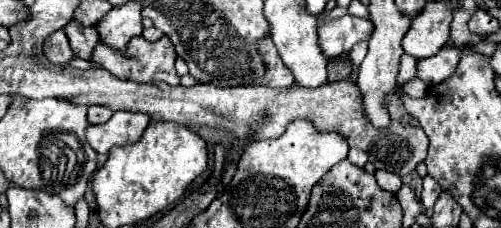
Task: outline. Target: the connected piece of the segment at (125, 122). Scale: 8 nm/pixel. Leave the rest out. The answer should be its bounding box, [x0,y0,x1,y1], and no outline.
[87,111,151,155]

